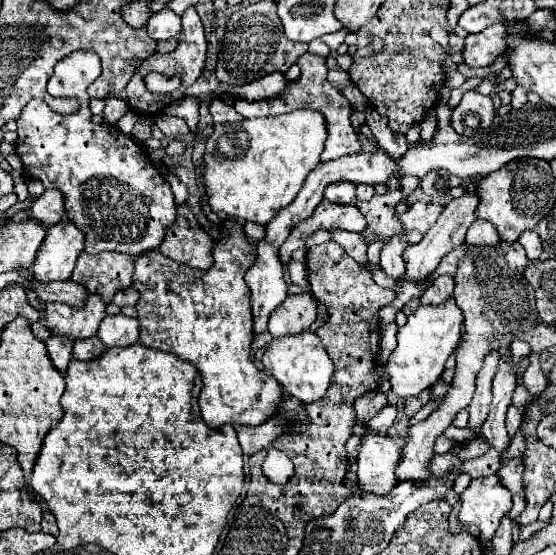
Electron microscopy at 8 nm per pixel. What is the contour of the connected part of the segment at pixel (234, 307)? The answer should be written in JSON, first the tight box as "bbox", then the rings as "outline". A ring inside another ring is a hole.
{"bbox":[133,223,283,429],"outline":[[[223,223],[225,239],[213,247],[213,267],[207,271],[191,269],[183,263],[175,263],[161,255],[157,249],[147,251],[135,259],[133,287],[141,289],[141,299],[137,303],[139,313],[139,343],[151,349],[167,351],[183,361],[197,367],[203,389],[199,395],[201,415],[211,429],[221,429],[223,425],[261,425],[269,421],[283,399],[283,389],[267,373],[259,371],[251,361],[251,341],[253,341],[253,315],[251,315],[251,293],[245,283],[245,271],[255,261],[255,247],[247,241],[241,223]]]}

